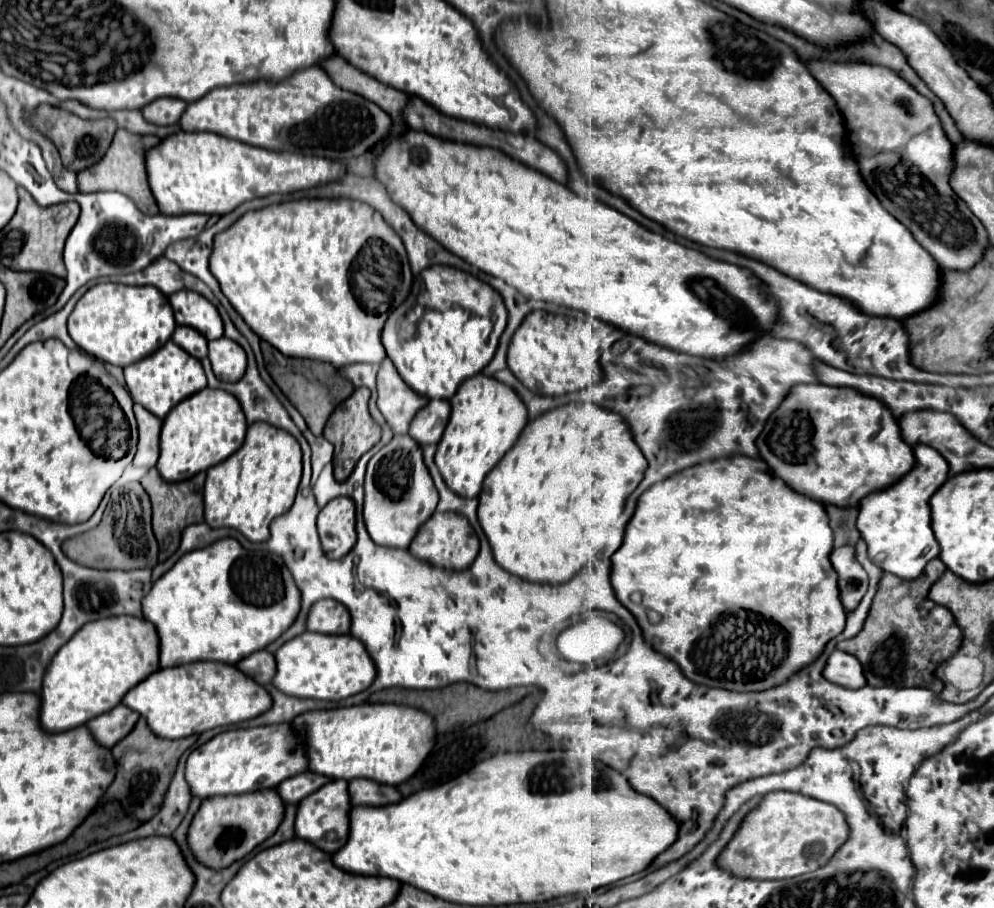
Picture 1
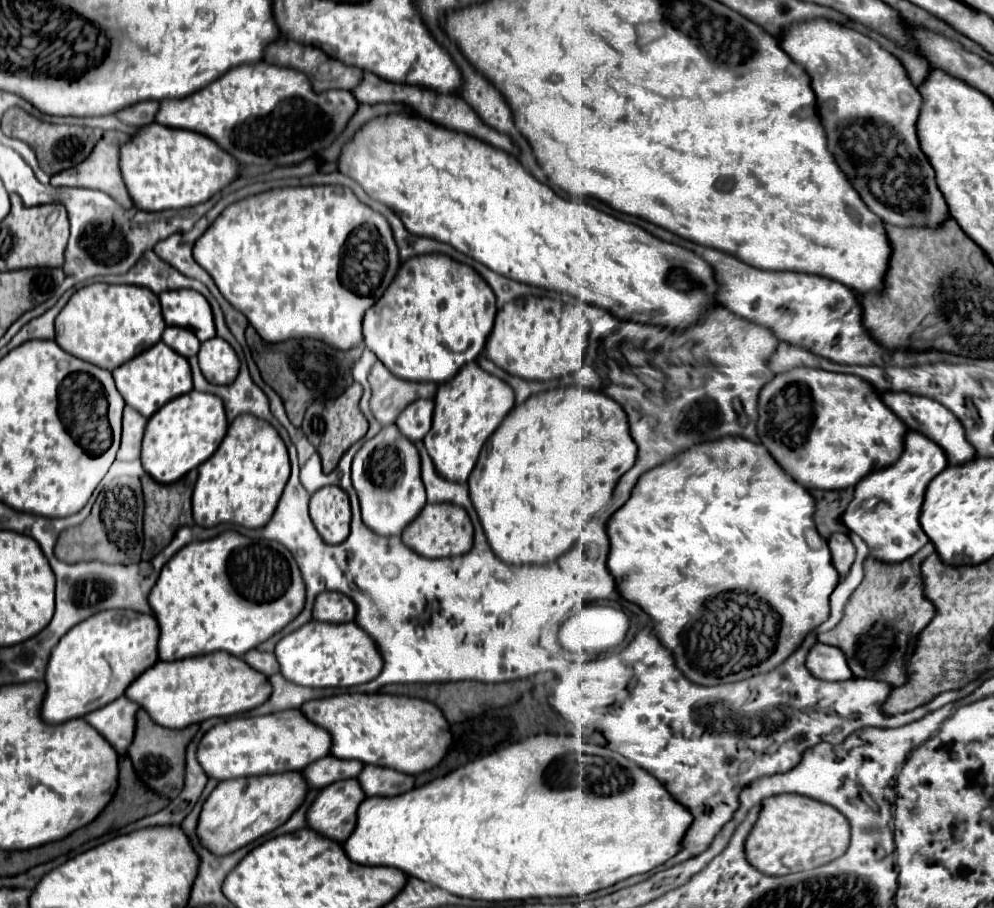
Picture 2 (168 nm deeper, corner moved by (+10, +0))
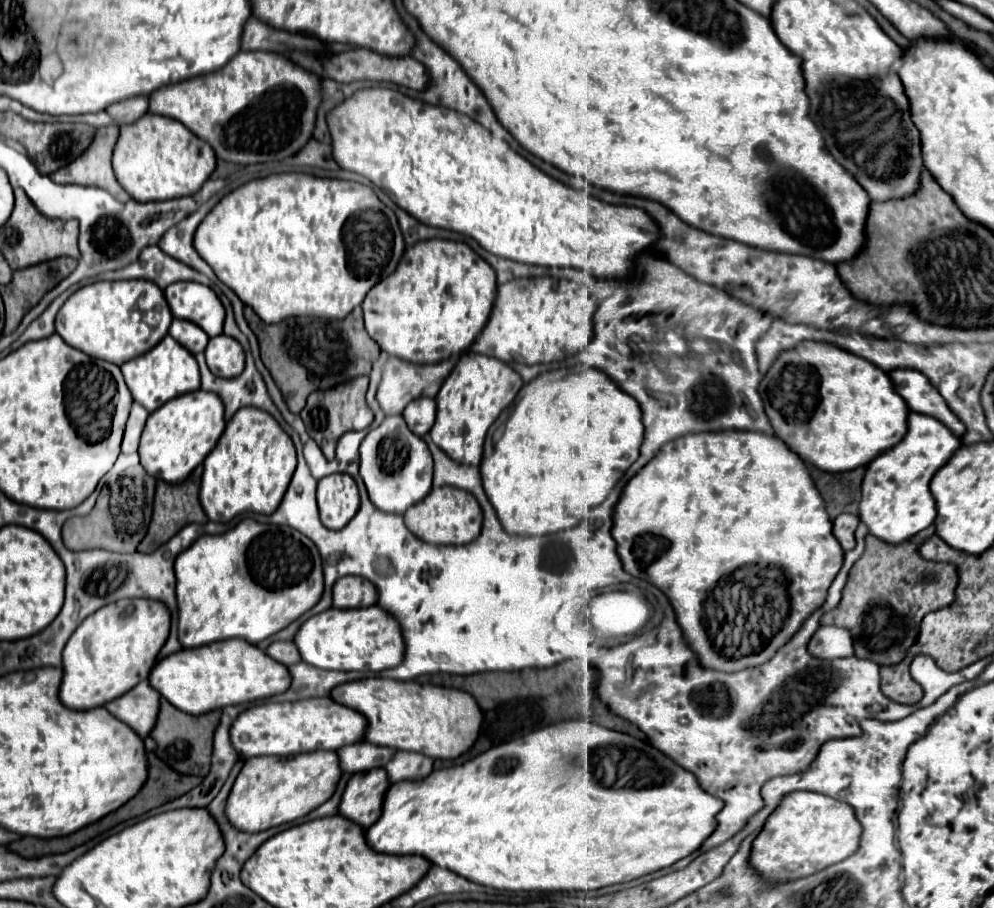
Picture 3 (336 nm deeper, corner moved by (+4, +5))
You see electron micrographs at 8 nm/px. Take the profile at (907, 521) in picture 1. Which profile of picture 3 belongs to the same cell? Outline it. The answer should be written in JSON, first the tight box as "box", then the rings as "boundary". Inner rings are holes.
{"box":[859,412,961,544],"boundary":[[[911,412],[909,432],[903,442],[879,454],[879,458],[875,458],[875,462],[871,462],[865,470],[859,518],[869,526],[869,532],[889,544],[899,544],[931,526],[937,512],[929,492],[929,480],[943,464],[947,464],[959,446],[961,440],[945,424],[933,416]]]}

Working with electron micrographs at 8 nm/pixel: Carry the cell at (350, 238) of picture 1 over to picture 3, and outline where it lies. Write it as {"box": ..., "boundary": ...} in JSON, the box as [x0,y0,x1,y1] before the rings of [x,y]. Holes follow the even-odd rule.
{"box":[193,172,405,324],"boundary":[[[303,172],[271,174],[225,194],[199,224],[193,246],[217,278],[267,324],[281,322],[289,316],[345,318],[379,280],[395,270],[405,252],[395,212],[369,186],[317,178]]]}

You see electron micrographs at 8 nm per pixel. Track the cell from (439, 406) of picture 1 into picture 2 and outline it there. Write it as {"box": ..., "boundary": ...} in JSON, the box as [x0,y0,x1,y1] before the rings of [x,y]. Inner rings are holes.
{"box":[395,399,433,441],"boundary":[[[417,399],[409,407],[405,407],[395,425],[407,439],[417,441],[429,433],[431,419],[433,419],[433,399]]]}

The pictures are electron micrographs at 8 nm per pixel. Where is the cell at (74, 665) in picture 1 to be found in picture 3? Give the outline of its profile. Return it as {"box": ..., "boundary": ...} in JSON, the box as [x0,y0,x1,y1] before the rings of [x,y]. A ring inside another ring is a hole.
{"box":[61,598,171,710],"boundary":[[[135,598],[135,600],[119,600],[115,604],[107,604],[91,614],[69,638],[63,650],[63,684],[61,684],[61,702],[73,710],[87,710],[105,706],[107,702],[123,696],[127,690],[137,686],[141,680],[149,678],[149,672],[155,664],[159,650],[163,648],[171,626],[171,612],[159,600]]]}

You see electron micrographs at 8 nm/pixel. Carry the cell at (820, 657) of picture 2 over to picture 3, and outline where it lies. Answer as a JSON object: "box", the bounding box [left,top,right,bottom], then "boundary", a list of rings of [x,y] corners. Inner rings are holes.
{"box":[809,626,851,660],"boundary":[[[819,626],[813,638],[809,640],[809,652],[817,658],[833,660],[833,658],[849,658],[851,650],[851,634],[839,626]]]}

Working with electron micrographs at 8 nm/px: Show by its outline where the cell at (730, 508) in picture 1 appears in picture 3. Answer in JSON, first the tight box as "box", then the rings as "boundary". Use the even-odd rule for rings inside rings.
{"box":[613,430,843,672],"boundary":[[[751,430],[697,432],[667,442],[665,446],[661,446],[659,454],[655,454],[655,458],[649,460],[627,482],[619,496],[619,502],[613,508],[613,538],[617,542],[617,550],[621,546],[621,562],[625,570],[631,576],[645,578],[669,596],[677,614],[677,622],[683,628],[689,646],[699,654],[699,662],[703,662],[705,668],[723,672],[737,672],[767,662],[775,654],[775,650],[789,642],[789,638],[799,630],[803,620],[825,602],[827,590],[843,564],[843,550],[831,528],[833,524],[825,512],[825,502],[817,492],[801,458],[793,454],[785,442],[779,442],[777,436],[765,436]]]}

